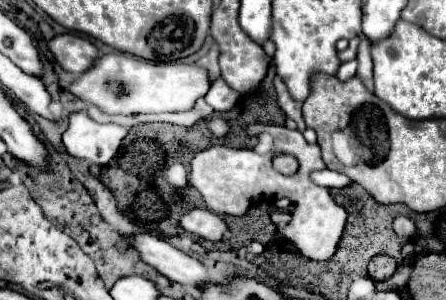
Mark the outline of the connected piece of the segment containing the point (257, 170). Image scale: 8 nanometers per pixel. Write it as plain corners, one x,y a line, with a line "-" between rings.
254,124
248,128
256,128
256,132
264,128
262,132
272,134
276,152
284,152
284,154
292,154
296,157
299,163
296,174
294,176
278,174
272,168
270,154
258,154
252,148
216,146
216,148
198,152
192,158
192,162
190,162
192,170
190,170
188,184
200,192
206,208
212,210
214,214
244,216
248,212
248,208
262,198
268,198
268,200
288,198
294,204
294,212
292,212
292,222
288,226
288,232
282,232
282,238
292,242
296,246
296,250
308,260
316,260
316,262
330,260
332,254
336,254
336,246
340,242
348,214
340,204
336,204
336,200
332,198
328,188
314,184
310,178
313,171
325,168
320,147
317,143
308,144
301,132
288,129
286,126

